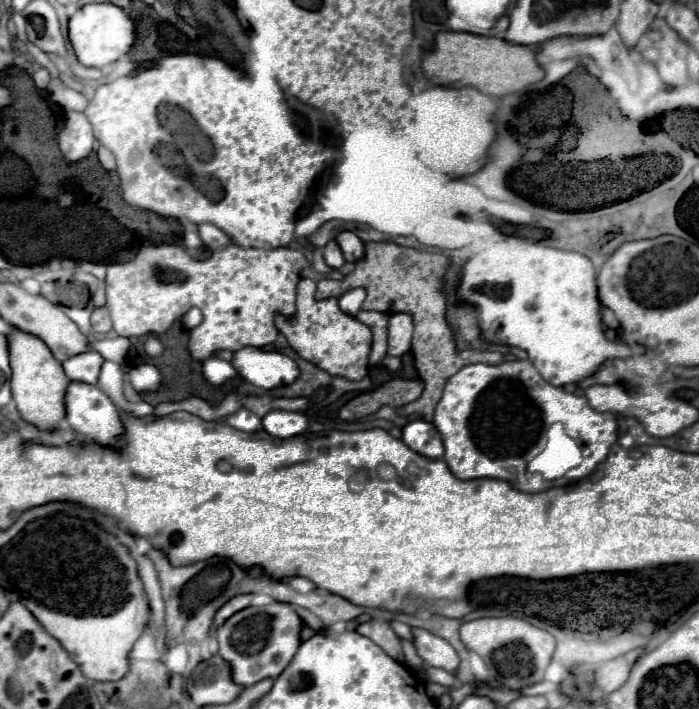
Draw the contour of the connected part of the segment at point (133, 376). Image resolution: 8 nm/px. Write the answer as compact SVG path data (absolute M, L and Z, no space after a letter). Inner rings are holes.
M139 364L129 372L129 380L137 392L157 390L161 386L161 374L153 364Z

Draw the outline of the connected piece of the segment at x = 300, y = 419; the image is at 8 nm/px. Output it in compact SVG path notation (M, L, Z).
M271 410L261 418L263 428L277 438L291 438L307 430L307 418L301 412L287 410Z

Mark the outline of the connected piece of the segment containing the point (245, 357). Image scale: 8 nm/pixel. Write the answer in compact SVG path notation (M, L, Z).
M245 346L233 352L231 364L241 378L263 390L271 390L281 384L291 384L299 376L299 368L289 356L275 350L265 352L253 346Z

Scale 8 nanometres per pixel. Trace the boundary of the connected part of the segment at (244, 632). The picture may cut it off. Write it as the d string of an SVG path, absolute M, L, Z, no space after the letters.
M269 604L261 608L245 608L233 614L219 630L219 656L231 666L231 680L239 686L251 686L265 678L277 678L295 656L301 644L303 618L289 604Z

